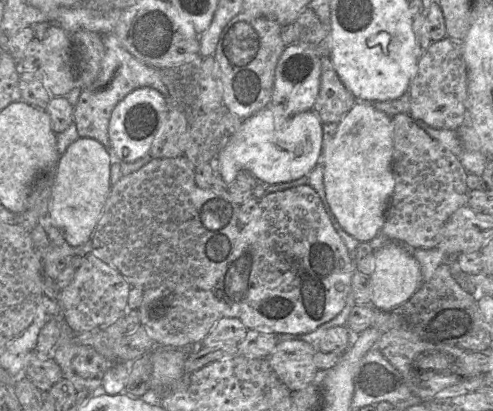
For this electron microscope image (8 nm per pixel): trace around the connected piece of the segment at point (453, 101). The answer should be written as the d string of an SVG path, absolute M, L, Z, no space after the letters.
M447 37L433 42L420 57L418 72L409 89L410 116L436 129L457 131L467 118L466 100L468 70L463 56L462 43Z

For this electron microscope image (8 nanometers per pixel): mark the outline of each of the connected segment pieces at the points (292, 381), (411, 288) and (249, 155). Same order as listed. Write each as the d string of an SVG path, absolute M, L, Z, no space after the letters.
M284 340L277 343L267 359L278 379L293 392L313 383L318 371L314 363L315 351L316 349L306 341Z
M397 245L375 251L376 266L370 275L371 306L391 310L408 301L423 284L418 261Z
M267 106L242 120L240 129L219 150L215 167L227 185L236 181L240 170L250 171L264 185L290 182L308 176L314 169L322 153L322 144L322 123L314 111L287 119L275 116Z

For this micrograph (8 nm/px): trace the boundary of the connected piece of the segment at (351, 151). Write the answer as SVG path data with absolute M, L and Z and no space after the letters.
M356 101L338 123L332 140L323 149L323 180L326 199L340 226L360 242L370 242L381 233L386 212L395 189L393 174L392 117L374 108L371 102Z

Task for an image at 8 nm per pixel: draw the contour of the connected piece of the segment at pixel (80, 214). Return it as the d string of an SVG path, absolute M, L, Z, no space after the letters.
M78 138L59 157L52 178L48 217L72 247L87 244L111 190L111 157L95 139Z

